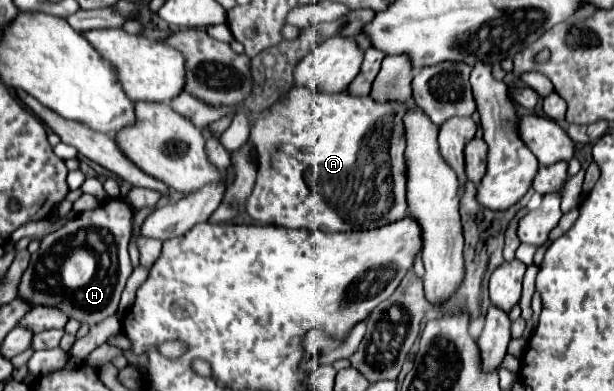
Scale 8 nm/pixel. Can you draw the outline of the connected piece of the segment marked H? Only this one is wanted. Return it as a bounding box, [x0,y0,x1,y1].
[17,199,133,327]

